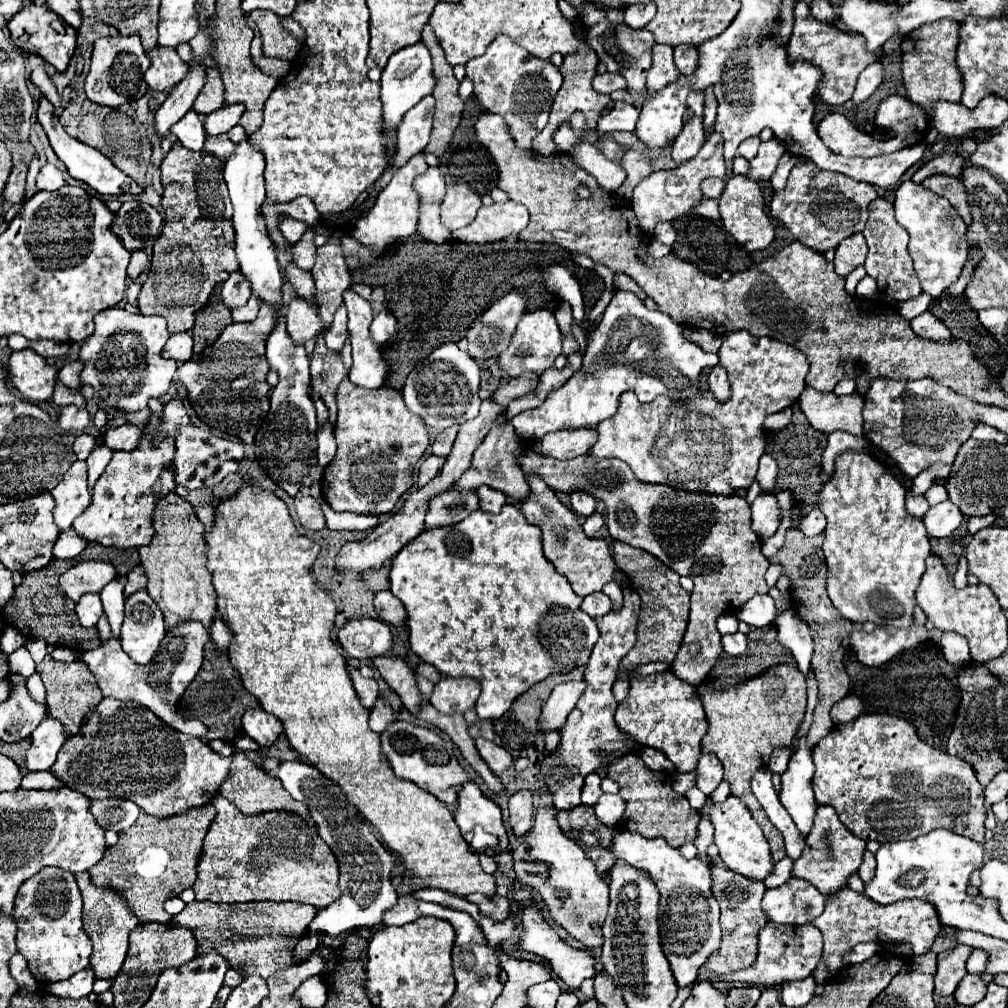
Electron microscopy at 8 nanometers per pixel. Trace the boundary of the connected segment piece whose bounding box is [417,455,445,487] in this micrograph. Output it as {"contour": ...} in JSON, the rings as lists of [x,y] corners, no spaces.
{"contour":[[[429,455],[423,463],[421,463],[421,469],[419,469],[419,487],[425,487],[433,477],[437,477],[443,469],[443,463],[445,463],[445,457],[435,457],[435,455]]]}

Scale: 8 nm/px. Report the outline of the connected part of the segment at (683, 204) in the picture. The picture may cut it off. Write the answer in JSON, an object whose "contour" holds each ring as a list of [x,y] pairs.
{"contour":[[[711,133],[711,137],[705,141],[697,157],[693,161],[687,161],[685,165],[679,165],[671,171],[653,171],[647,179],[643,179],[635,191],[633,191],[633,211],[639,219],[639,225],[643,231],[655,229],[657,223],[661,221],[673,221],[679,217],[685,217],[691,213],[695,205],[703,201],[701,193],[701,181],[707,177],[725,177],[725,161],[723,161],[723,151],[721,151],[721,135]]]}

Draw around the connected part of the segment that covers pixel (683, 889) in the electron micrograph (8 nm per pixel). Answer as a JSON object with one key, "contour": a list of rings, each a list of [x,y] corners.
{"contour":[[[615,831],[613,853],[617,859],[631,863],[653,879],[661,893],[659,901],[659,929],[663,953],[671,965],[677,987],[693,985],[699,967],[721,943],[719,903],[711,893],[711,865],[707,859],[685,859],[679,849],[667,845],[665,839],[645,839],[639,833]]]}

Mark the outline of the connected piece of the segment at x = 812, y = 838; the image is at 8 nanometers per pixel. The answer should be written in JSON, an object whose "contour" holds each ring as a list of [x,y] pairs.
{"contour":[[[819,805],[813,829],[807,837],[807,845],[805,845],[801,857],[797,861],[793,861],[791,875],[807,879],[811,885],[815,885],[827,897],[827,895],[833,895],[839,889],[843,889],[847,885],[849,877],[859,871],[863,853],[865,853],[865,841],[855,837],[851,831],[847,831],[847,827],[835,815],[833,807]]]}

